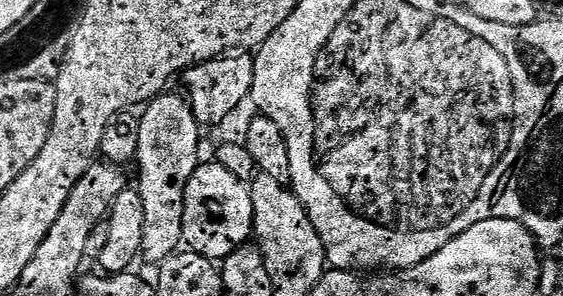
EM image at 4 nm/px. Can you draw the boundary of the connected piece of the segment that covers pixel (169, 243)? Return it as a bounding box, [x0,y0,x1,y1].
[138,91,200,266]

